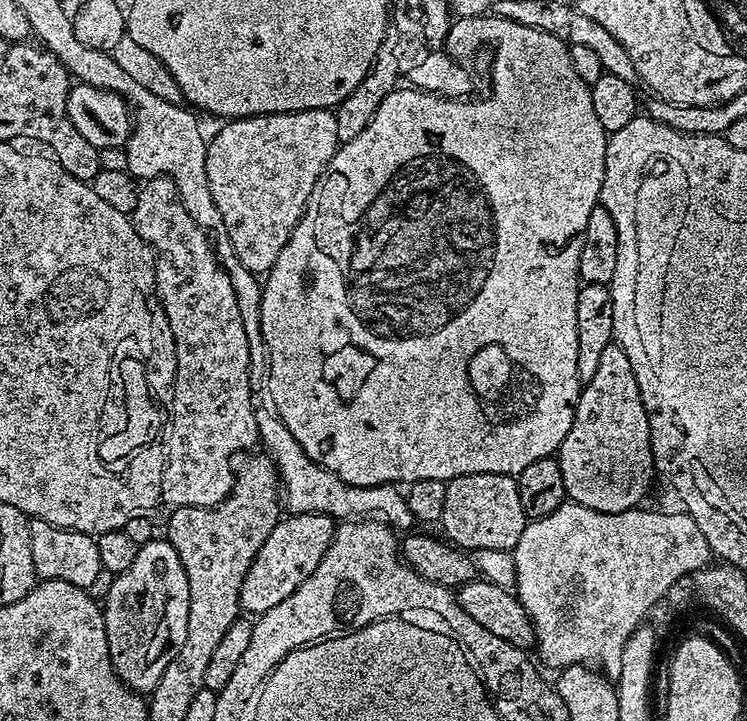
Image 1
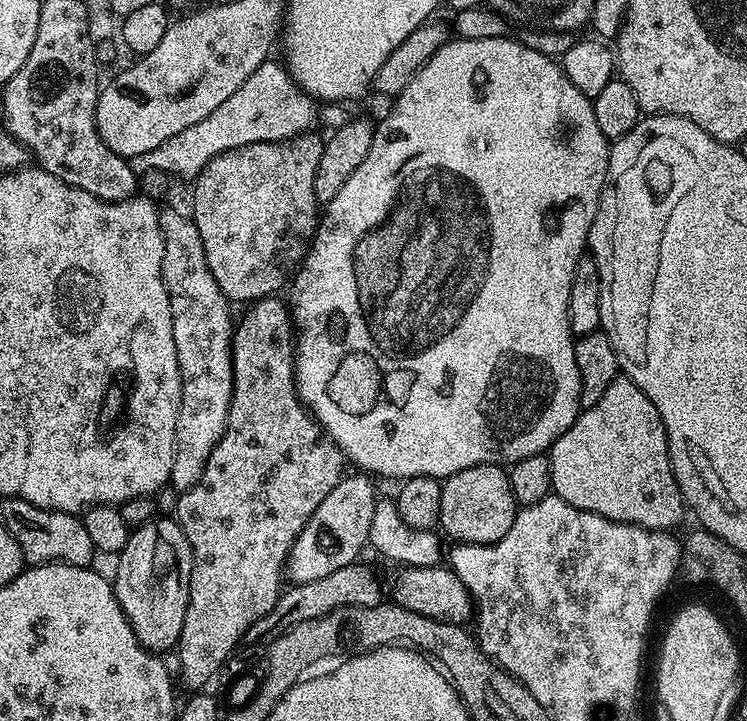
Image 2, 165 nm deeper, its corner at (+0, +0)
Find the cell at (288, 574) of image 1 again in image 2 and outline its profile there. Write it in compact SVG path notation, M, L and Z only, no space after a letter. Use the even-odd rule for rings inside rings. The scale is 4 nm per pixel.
M359 470L353 473L353 476L345 475L338 486L318 502L318 510L314 510L310 522L306 522L302 534L298 534L286 565L286 576L292 584L326 578L326 574L334 574L334 570L342 570L342 566L357 563L361 559L360 551L369 547L370 521L378 503L377 481L369 473Z

